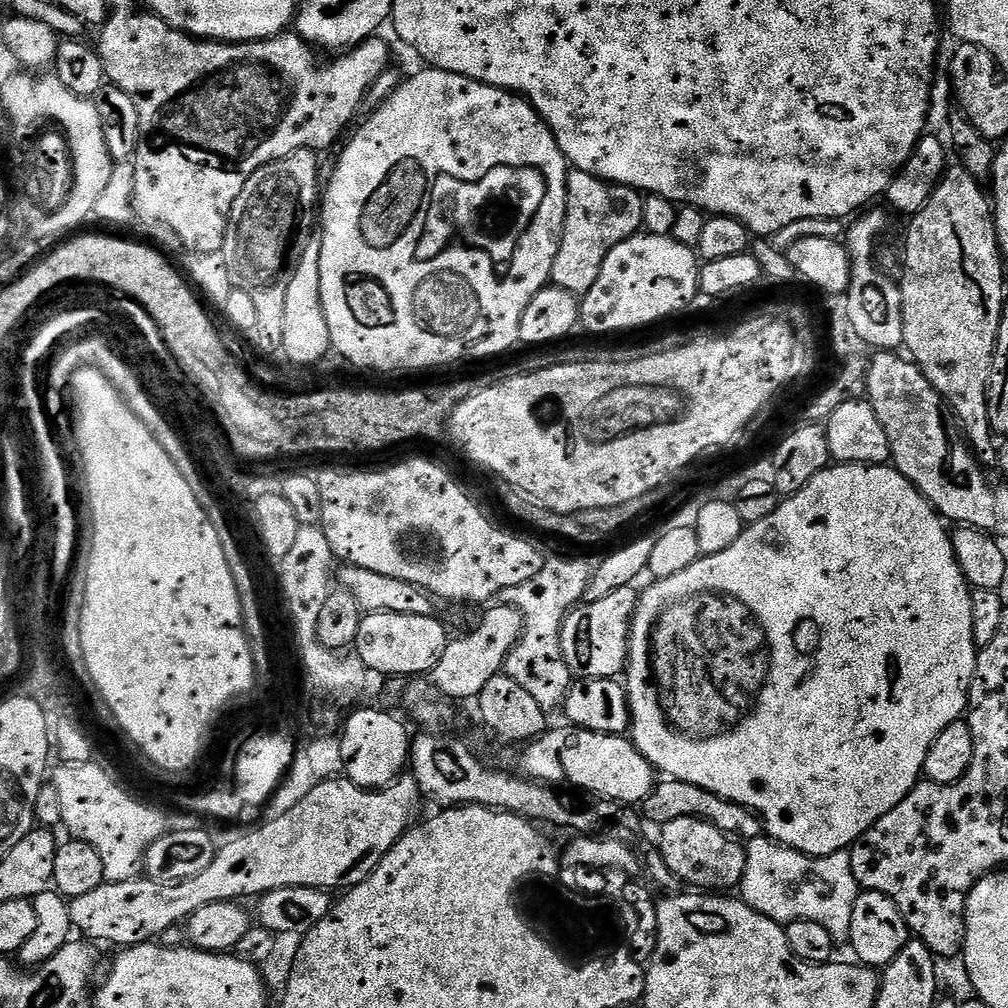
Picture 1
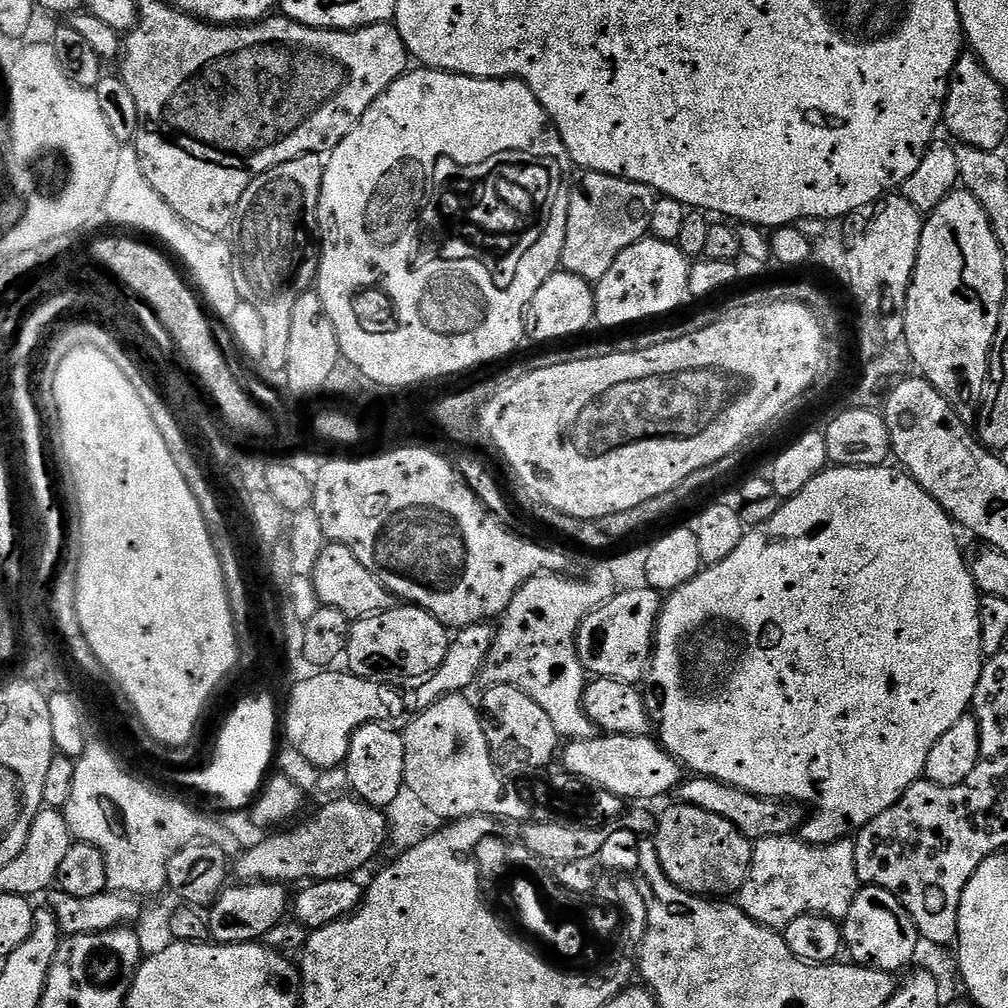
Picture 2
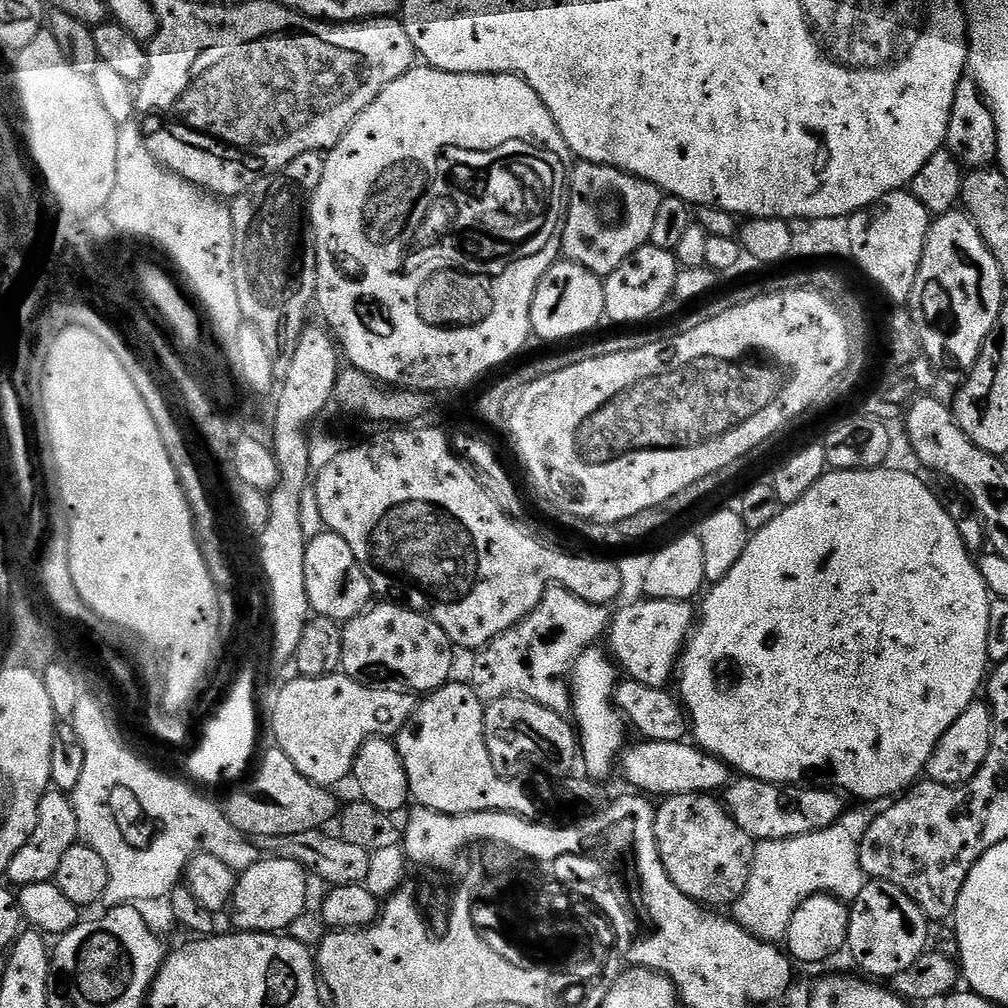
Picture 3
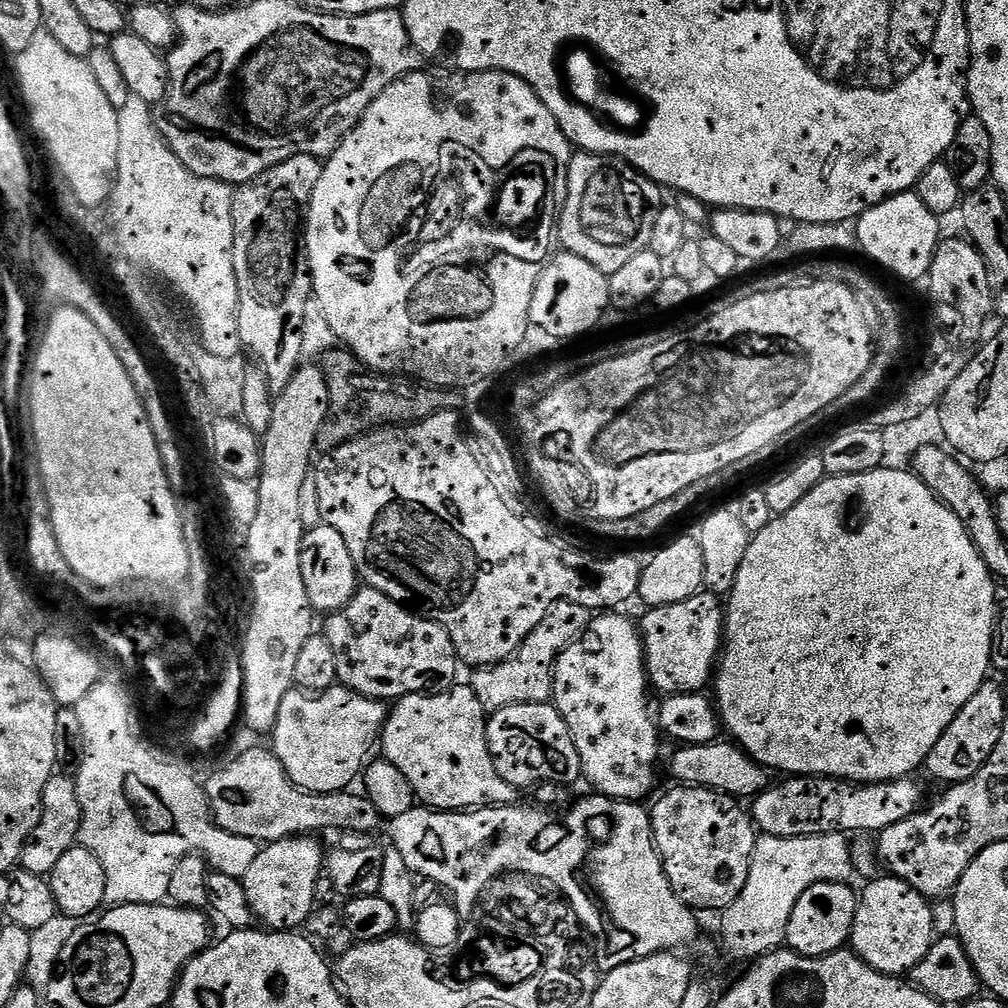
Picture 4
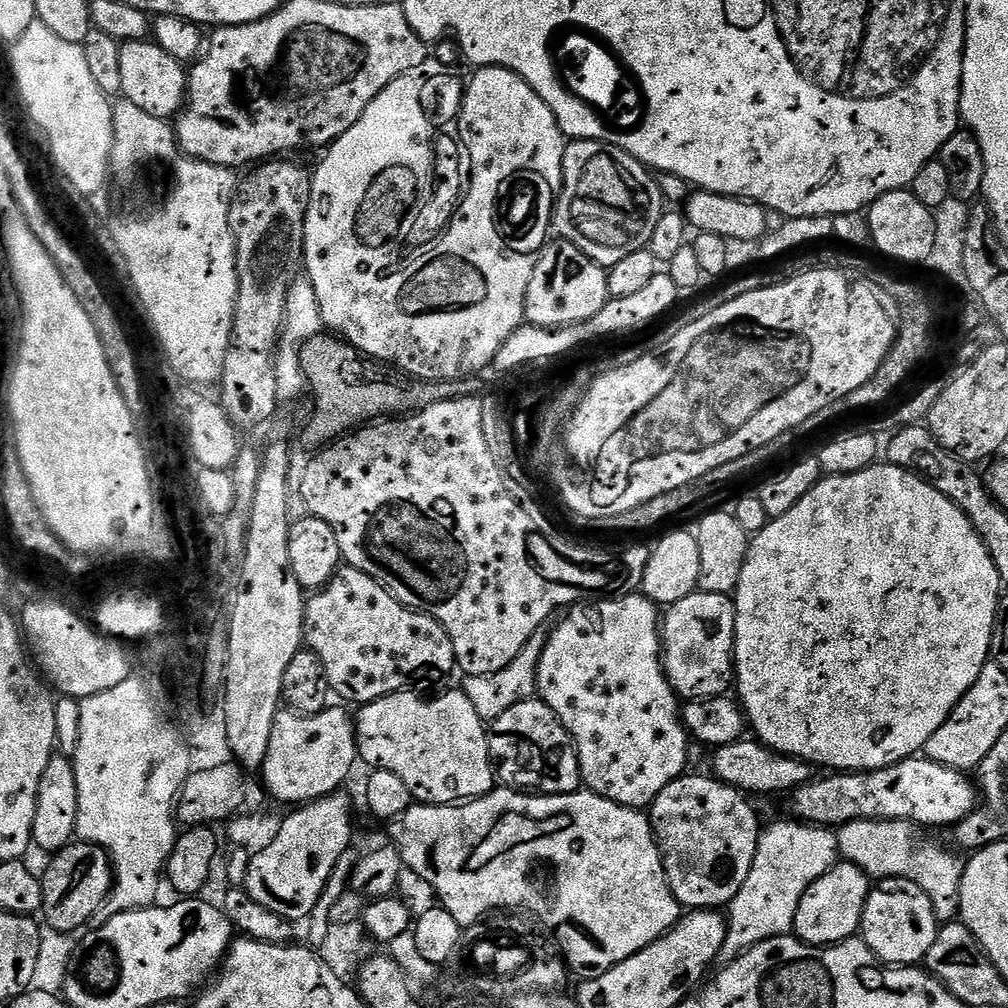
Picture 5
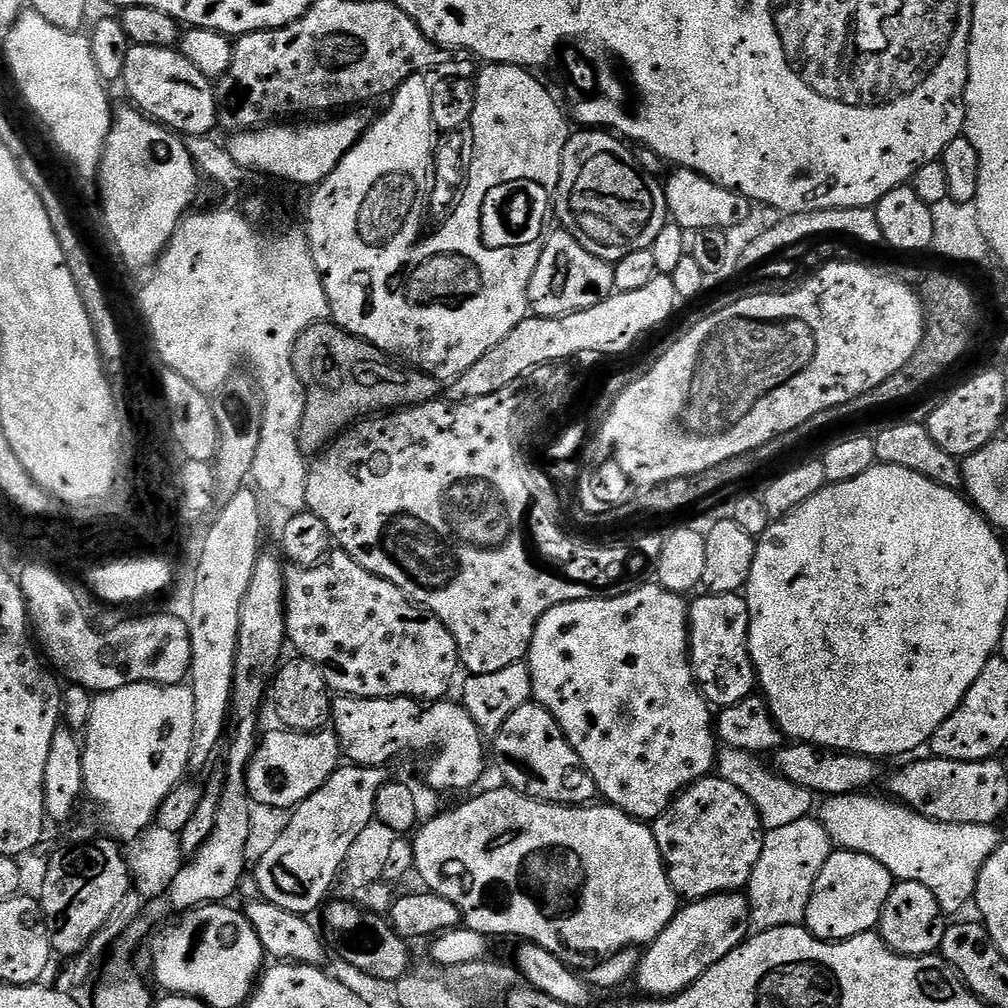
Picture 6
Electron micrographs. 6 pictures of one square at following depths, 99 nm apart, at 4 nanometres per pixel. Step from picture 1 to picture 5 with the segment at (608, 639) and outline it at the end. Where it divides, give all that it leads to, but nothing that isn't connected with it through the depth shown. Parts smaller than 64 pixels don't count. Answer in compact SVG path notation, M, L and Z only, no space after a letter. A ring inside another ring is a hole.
M699 590L667 605L662 616L664 673L681 701L725 695L736 679L736 602L729 594Z

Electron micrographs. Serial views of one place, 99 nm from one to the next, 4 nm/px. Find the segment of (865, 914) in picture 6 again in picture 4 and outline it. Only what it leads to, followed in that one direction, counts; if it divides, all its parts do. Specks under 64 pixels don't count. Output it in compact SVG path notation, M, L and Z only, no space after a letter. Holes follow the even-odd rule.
M822 882L810 886L802 898L798 898L798 906L794 906L794 914L790 914L787 947L800 956L825 956L831 952L841 951L851 941L854 914L858 899L855 891L848 889L847 883L831 884Z

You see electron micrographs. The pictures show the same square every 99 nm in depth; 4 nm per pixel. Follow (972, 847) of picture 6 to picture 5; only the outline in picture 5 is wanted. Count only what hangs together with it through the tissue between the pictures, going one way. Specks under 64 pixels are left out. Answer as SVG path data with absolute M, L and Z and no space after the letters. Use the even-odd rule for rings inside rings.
M855 820L839 825L836 841L840 847L839 855L847 863L857 864L873 881L901 876L921 886L935 908L937 921L951 923L959 915L965 861L932 842L928 836L931 835L925 834L909 820Z

